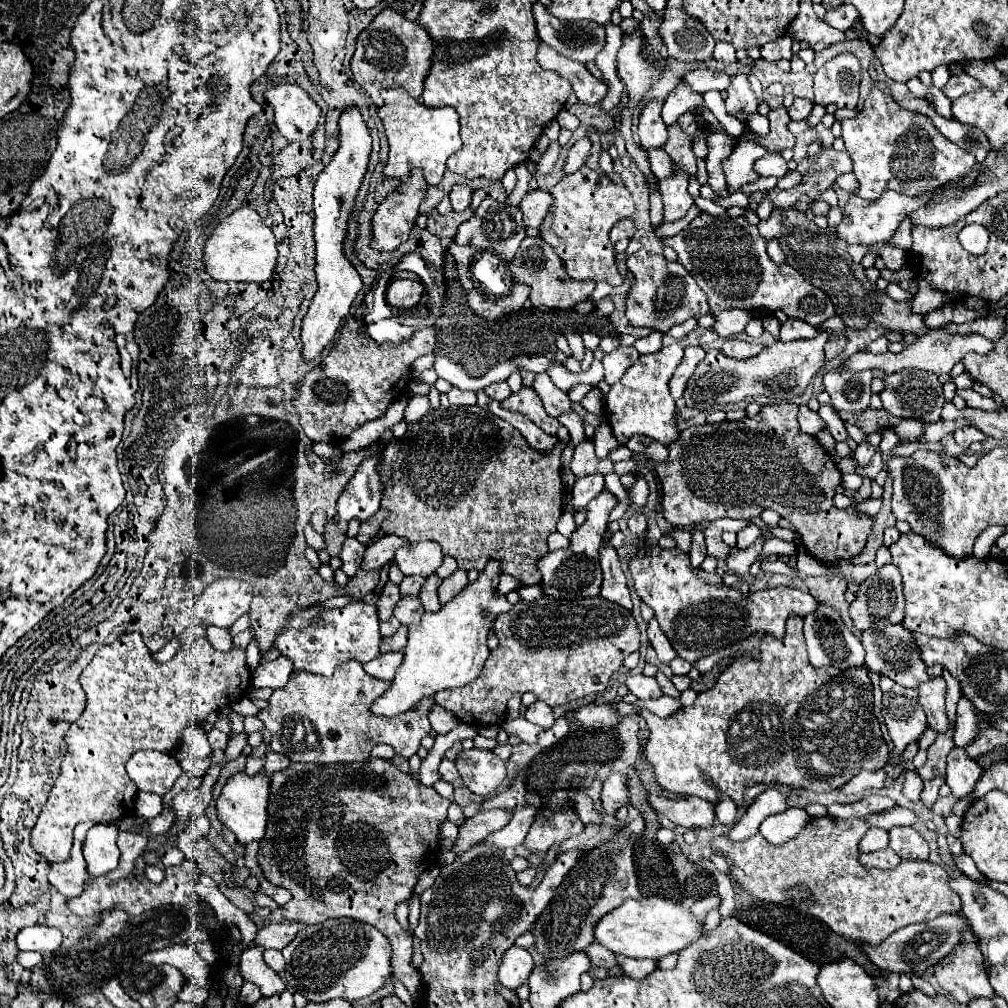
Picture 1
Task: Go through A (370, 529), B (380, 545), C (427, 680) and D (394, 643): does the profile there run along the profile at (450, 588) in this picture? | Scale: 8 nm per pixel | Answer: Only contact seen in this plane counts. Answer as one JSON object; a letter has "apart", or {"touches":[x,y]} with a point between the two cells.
{"A":"apart","B":"apart","C":{"touches":[456,595]},"D":"apart"}

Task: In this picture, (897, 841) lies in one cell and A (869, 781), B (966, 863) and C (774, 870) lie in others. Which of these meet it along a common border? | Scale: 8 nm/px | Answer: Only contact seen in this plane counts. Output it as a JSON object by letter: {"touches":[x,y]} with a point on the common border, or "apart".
{"A":"apart","B":"apart","C":{"touches":[914,859]}}

